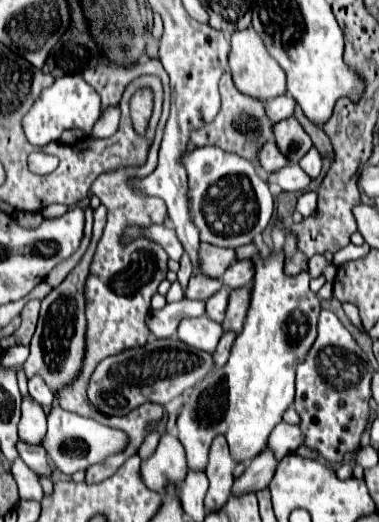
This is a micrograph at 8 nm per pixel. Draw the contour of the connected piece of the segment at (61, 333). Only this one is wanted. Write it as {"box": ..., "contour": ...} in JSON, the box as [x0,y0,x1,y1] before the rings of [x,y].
{"box":[24,205,106,393],"contour":[[[100,205],[94,211],[94,231],[92,231],[92,241],[84,253],[84,257],[78,261],[78,265],[68,273],[68,277],[52,289],[40,303],[40,319],[36,333],[30,341],[30,357],[24,363],[26,375],[42,375],[42,379],[48,383],[48,387],[56,393],[60,387],[66,387],[72,383],[72,379],[80,373],[80,359],[84,357],[84,283],[88,277],[88,267],[92,261],[92,255],[96,251],[96,243],[100,241],[100,235],[104,231],[106,223],[106,207]]]}

